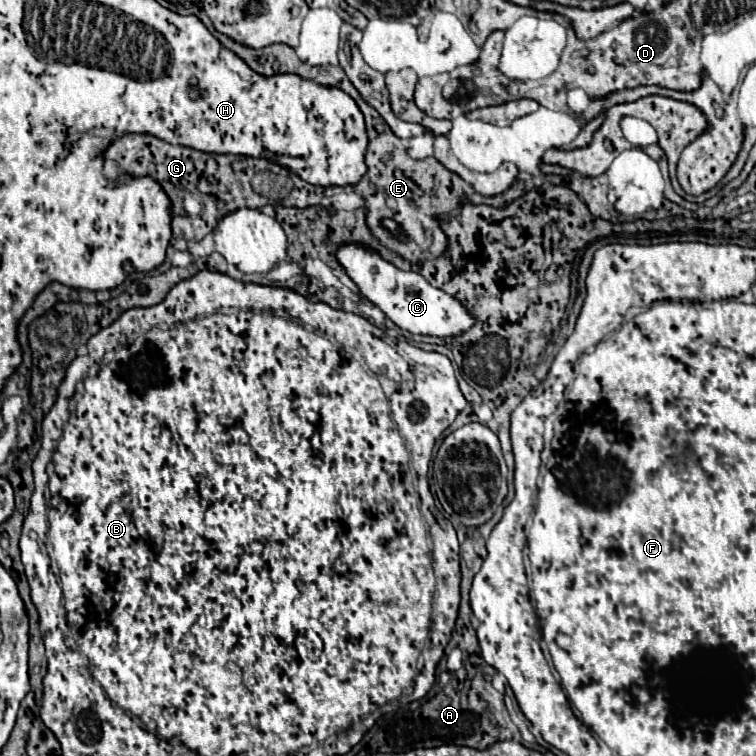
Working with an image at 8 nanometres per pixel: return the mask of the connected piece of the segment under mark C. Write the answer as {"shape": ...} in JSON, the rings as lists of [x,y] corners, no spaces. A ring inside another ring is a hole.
{"shape":[[[362,243],[340,245],[336,251],[336,259],[346,271],[346,275],[358,285],[360,295],[374,303],[376,307],[380,307],[384,315],[404,331],[448,337],[460,335],[474,323],[474,319],[468,315],[462,303],[458,303],[454,297],[432,287],[420,273],[398,269],[390,261],[382,259],[378,251],[364,247]]]}

